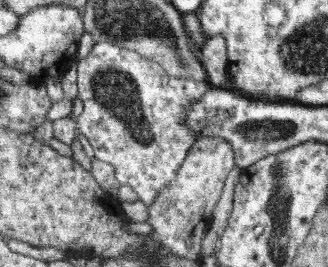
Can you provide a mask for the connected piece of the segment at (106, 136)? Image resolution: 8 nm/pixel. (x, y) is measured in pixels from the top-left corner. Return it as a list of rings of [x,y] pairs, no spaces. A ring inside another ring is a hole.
[[[110,42],[95,43],[86,57],[76,58],[73,64],[77,68],[77,96],[84,104],[83,113],[76,122],[69,116],[54,121],[53,136],[71,146],[78,134],[84,134],[95,152],[95,159],[111,164],[120,185],[132,187],[139,202],[150,207],[157,195],[175,182],[192,144],[196,142],[196,135],[186,127],[184,116],[186,108],[192,102],[198,102],[210,85],[168,76],[157,62]]]

